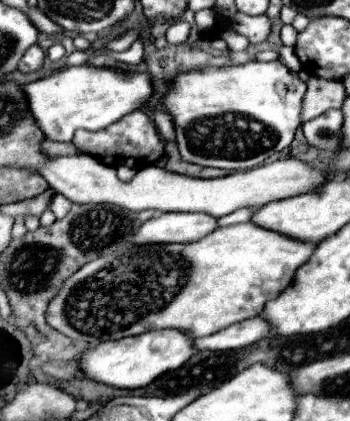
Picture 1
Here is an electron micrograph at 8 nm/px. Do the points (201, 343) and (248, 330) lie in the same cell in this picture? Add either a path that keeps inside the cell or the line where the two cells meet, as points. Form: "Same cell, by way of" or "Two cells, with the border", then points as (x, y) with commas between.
Same cell, by way of (225, 340)

